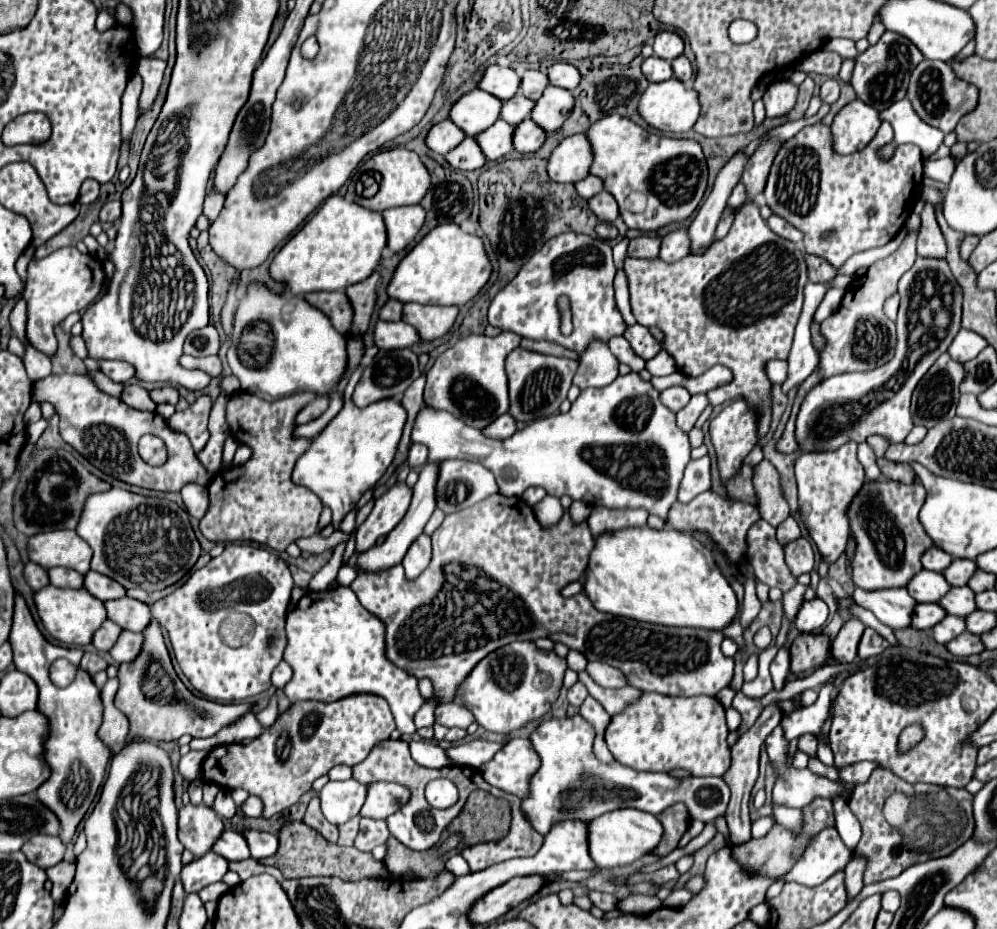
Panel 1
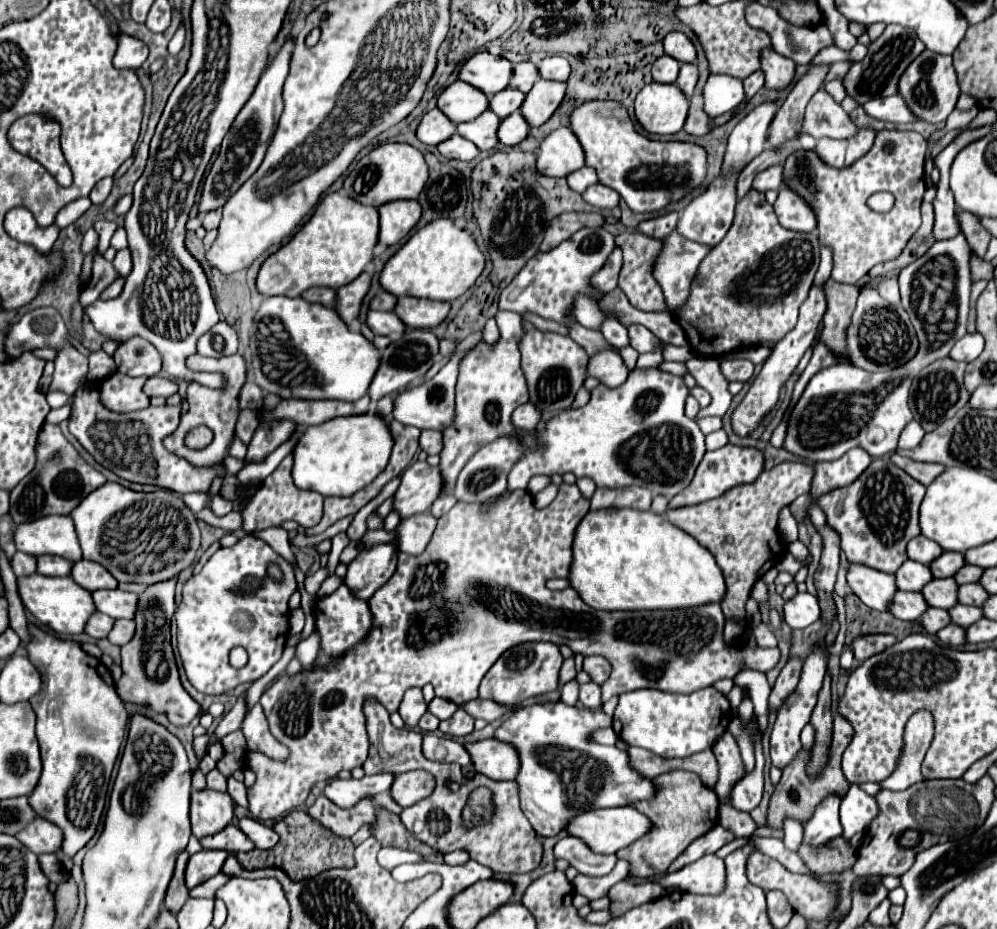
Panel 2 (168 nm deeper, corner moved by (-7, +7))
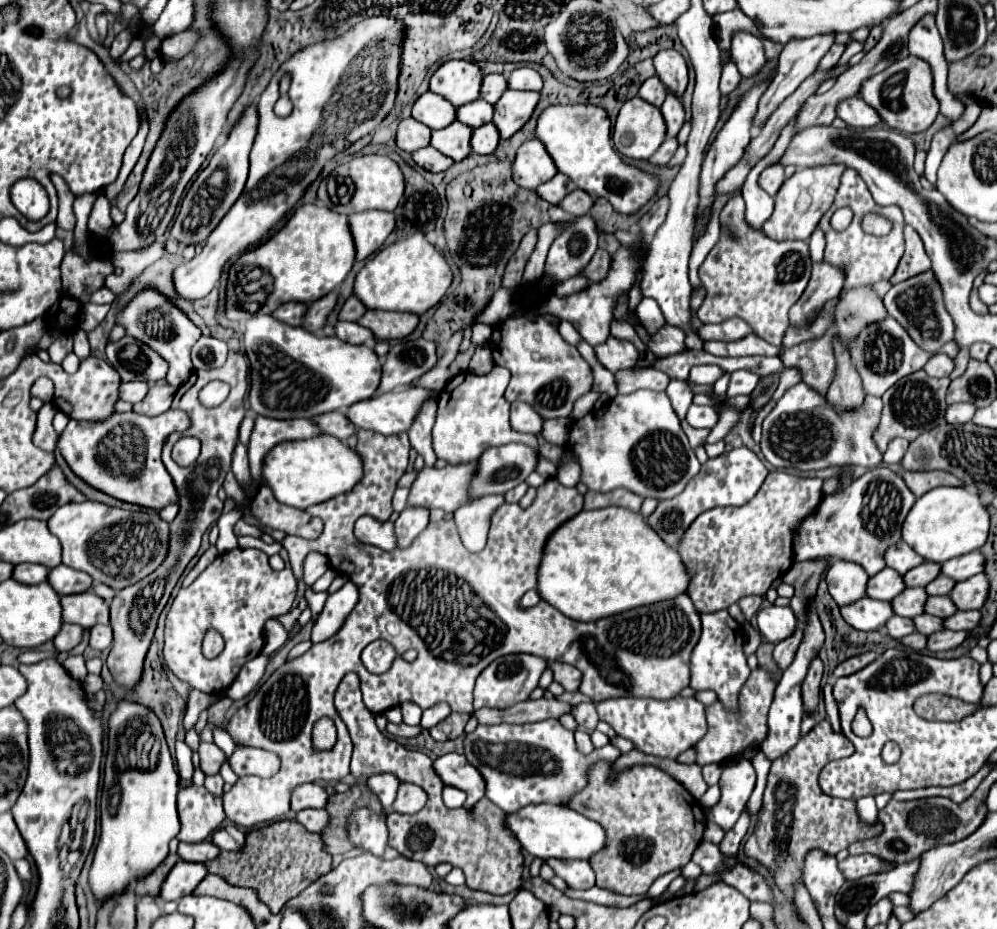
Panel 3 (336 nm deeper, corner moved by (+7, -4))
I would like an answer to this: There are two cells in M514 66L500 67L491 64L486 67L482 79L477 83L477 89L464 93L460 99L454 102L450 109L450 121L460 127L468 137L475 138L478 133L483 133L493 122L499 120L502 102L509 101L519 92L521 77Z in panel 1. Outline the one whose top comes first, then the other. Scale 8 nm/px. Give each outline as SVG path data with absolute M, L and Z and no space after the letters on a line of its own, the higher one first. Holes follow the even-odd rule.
M488 65L482 74L482 79L477 83L477 89L497 97L501 102L509 101L520 89L521 77L517 71L514 66Z
M474 89L464 93L450 109L450 121L460 127L468 137L475 138L493 122L499 120L502 102L488 93Z

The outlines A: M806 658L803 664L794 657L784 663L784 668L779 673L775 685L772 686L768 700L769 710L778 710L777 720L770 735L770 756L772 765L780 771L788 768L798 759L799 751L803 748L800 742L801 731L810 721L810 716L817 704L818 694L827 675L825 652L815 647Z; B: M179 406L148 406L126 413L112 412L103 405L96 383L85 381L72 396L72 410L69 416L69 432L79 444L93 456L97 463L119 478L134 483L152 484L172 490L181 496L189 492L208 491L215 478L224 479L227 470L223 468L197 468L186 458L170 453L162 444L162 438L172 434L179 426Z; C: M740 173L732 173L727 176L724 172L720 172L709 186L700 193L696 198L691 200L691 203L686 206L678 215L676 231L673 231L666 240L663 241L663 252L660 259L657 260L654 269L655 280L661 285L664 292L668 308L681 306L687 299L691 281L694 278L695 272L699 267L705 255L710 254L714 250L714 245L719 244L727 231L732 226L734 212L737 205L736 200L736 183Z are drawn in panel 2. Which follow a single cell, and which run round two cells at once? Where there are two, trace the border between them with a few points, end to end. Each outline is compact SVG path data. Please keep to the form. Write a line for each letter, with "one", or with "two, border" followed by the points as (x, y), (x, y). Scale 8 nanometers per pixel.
A: two, border (802, 664), (798, 684), (784, 700), (779, 710)
B: one
C: two, border (675, 232), (687, 240), (713, 246)

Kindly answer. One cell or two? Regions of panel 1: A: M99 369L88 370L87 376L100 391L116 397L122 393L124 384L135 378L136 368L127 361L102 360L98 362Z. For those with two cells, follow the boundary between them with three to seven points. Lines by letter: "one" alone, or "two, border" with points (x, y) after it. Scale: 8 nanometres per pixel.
A: two, border (98, 370), (113, 381), (123, 384)

